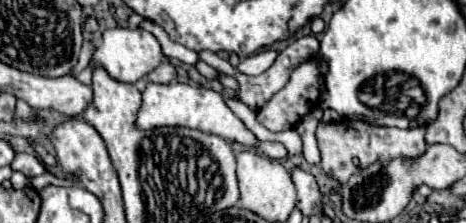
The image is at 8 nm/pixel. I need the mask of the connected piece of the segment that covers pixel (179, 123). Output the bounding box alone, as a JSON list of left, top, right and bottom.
[137,83,289,159]

